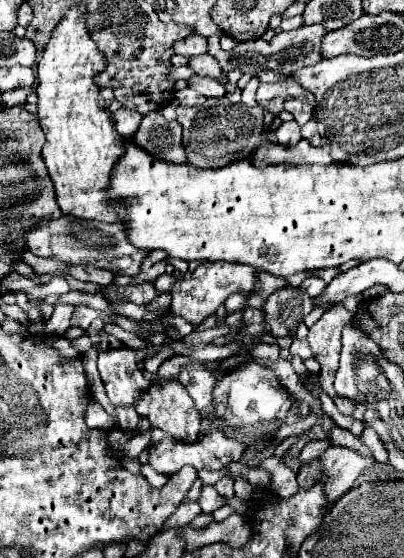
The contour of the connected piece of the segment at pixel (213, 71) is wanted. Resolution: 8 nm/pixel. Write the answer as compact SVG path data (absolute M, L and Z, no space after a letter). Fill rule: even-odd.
M202 54L202 56L192 56L188 66L198 74L198 76L210 76L210 78L220 78L222 70L218 66L218 62L208 56L208 54Z

